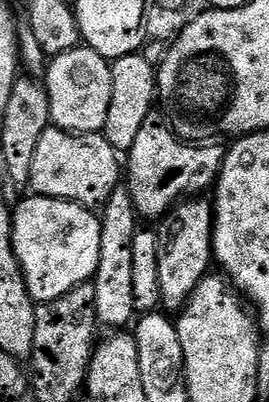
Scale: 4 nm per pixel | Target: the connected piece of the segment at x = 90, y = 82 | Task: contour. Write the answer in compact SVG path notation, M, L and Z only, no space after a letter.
M81 44L70 52L55 55L47 63L42 85L48 92L55 129L71 134L98 134L103 131L110 112L110 96L114 93L112 62L109 59Z

